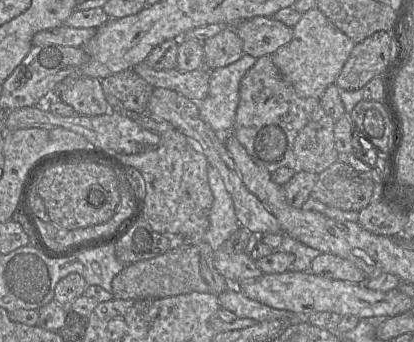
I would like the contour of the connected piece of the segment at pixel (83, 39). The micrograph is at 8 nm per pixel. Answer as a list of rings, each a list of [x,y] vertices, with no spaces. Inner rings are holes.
[[[66,25],[36,33],[32,46],[61,45],[83,47],[97,32],[96,28],[73,28]]]

